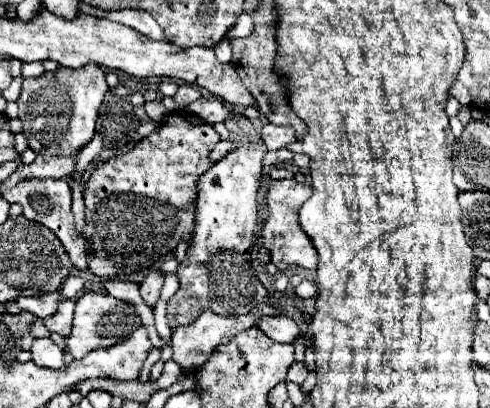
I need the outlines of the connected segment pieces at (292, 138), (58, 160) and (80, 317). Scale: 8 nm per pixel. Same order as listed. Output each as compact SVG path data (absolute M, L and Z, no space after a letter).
M266 124L262 128L262 142L268 146L268 150L278 150L296 142L296 132L292 130L292 126Z
M36 156L32 164L20 164L18 170L12 174L12 178L2 182L2 188L10 188L24 178L66 178L72 174L74 162L76 162L76 156L70 156L70 158Z
M88 292L76 302L72 336L66 338L68 352L72 352L74 358L82 358L84 354L96 348L102 348L102 346L106 348L106 346L114 346L116 342L122 342L124 338L128 338L128 334L132 334L134 328L136 328L136 320L134 320L134 312L128 302L116 300L108 294Z

